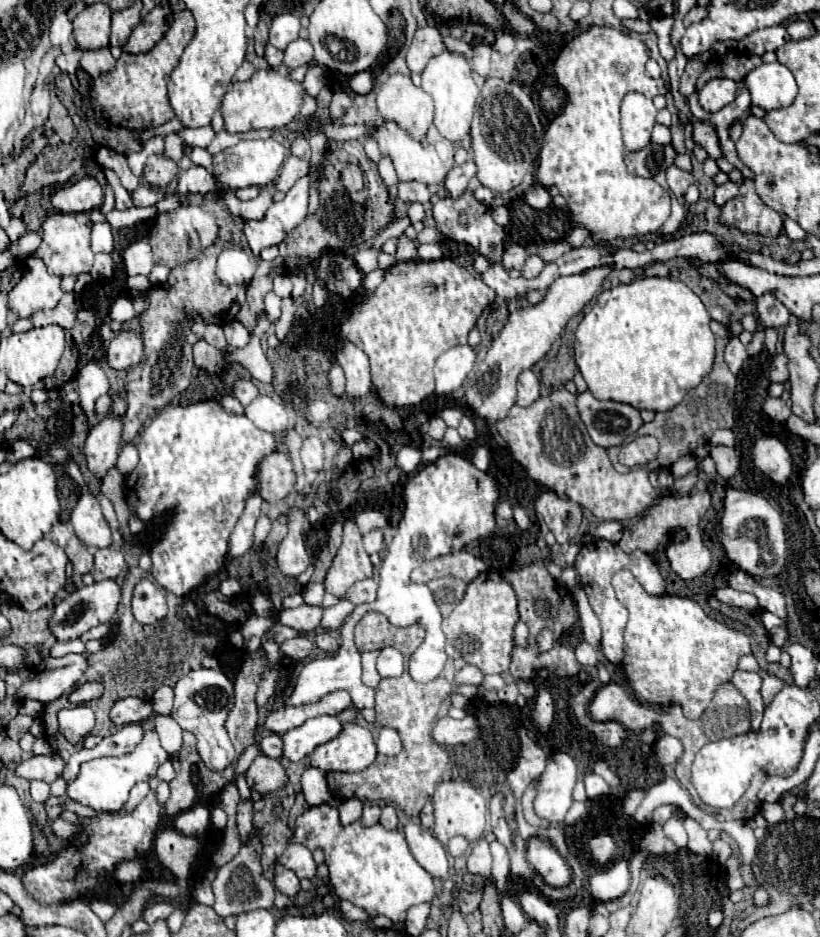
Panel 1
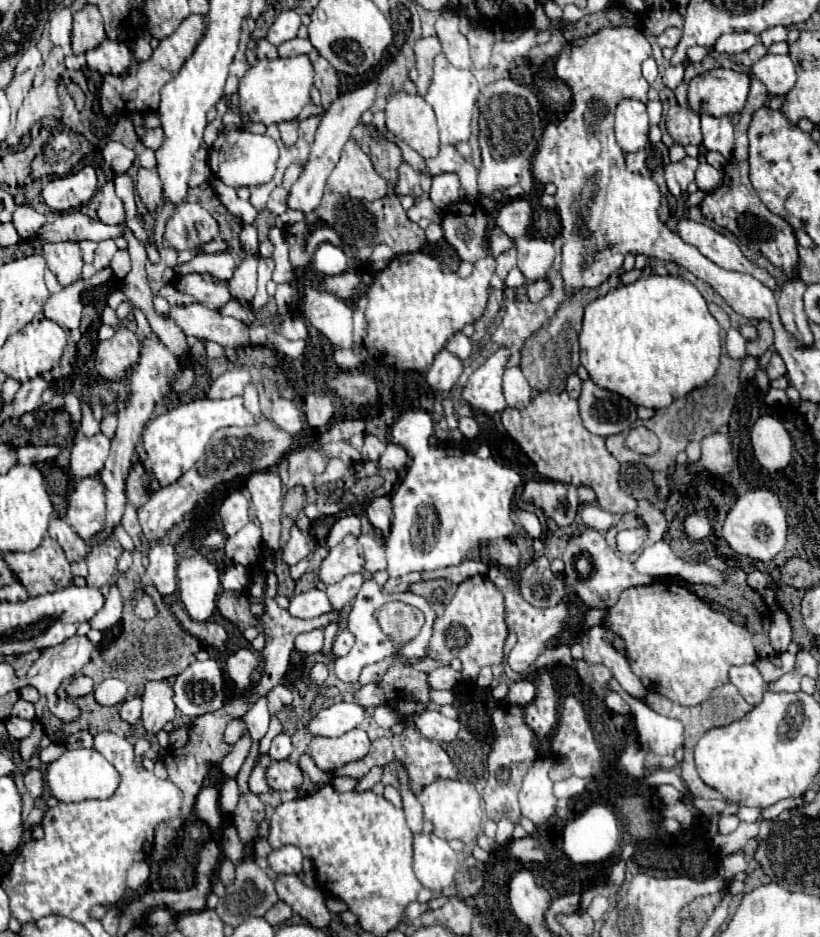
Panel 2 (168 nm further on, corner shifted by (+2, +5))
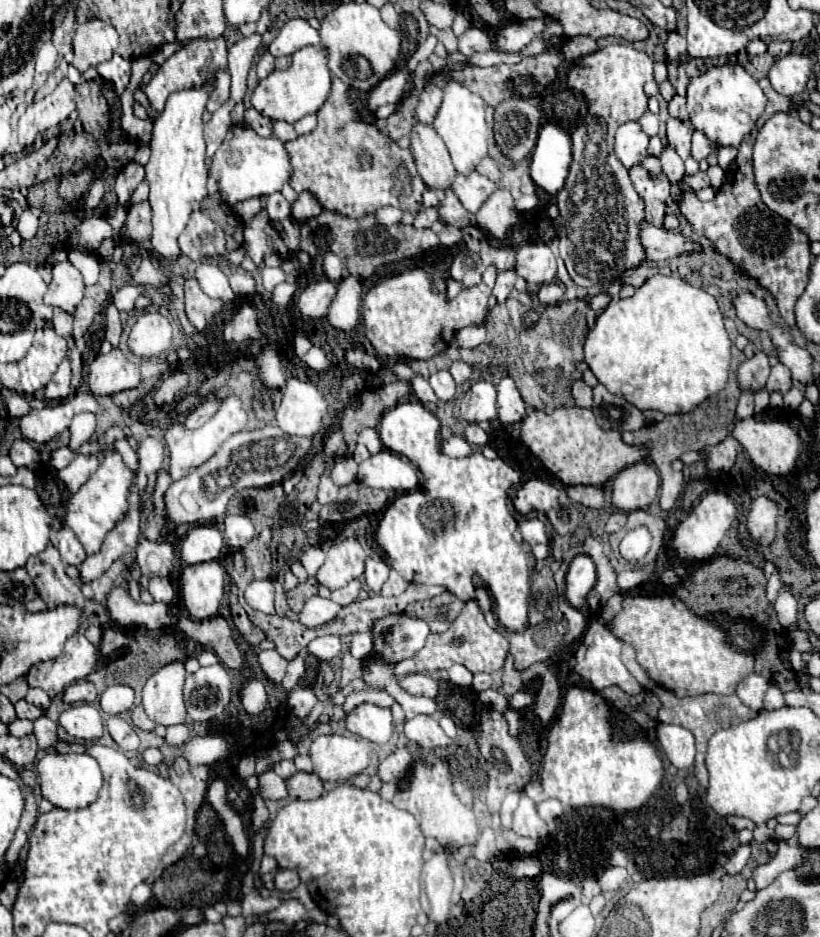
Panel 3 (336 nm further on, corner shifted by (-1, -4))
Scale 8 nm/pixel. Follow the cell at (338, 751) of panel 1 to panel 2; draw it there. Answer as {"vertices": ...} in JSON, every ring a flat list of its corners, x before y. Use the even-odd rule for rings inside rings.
{"vertices":[[353,729,341,737,313,737,309,755,323,771,333,771,351,761,359,761,371,749,371,741,363,729]]}

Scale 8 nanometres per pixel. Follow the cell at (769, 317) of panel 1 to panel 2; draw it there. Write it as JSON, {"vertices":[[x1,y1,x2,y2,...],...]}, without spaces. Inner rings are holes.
{"vertices":[[767,321,757,323,757,337,747,343,747,355,759,359,773,345,773,329]]}

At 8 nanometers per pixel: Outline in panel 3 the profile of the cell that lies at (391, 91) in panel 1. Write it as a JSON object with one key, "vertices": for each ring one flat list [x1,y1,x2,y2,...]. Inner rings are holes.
{"vertices":[[416,122,410,132,410,152,418,174,430,188,448,188,456,168,452,166,448,148,438,132,422,122]]}

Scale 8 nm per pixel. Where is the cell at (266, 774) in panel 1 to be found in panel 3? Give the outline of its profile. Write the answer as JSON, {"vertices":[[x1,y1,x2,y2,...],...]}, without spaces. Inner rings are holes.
{"vertices":[[296,772,294,776,290,776,286,780,286,790,290,798,298,798,298,800,312,800,322,796,324,792,322,780,316,774,308,774,308,772]]}

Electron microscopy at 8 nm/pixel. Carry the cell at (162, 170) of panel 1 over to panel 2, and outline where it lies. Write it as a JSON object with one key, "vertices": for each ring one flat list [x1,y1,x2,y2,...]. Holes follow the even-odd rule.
{"vertices":[[139,169,137,173,137,193,141,203,147,207,149,213,155,213,159,205,163,205,163,189,161,189,161,179,157,171,149,169]]}

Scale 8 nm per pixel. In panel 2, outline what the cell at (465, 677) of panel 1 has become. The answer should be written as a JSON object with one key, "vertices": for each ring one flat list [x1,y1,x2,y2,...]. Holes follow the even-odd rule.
{"vertices":[[449,665,437,667,437,669,433,669,433,671,427,673,427,683,433,689,447,689,447,691,451,691,459,681,461,681,461,673,455,671,455,669,451,669]]}

